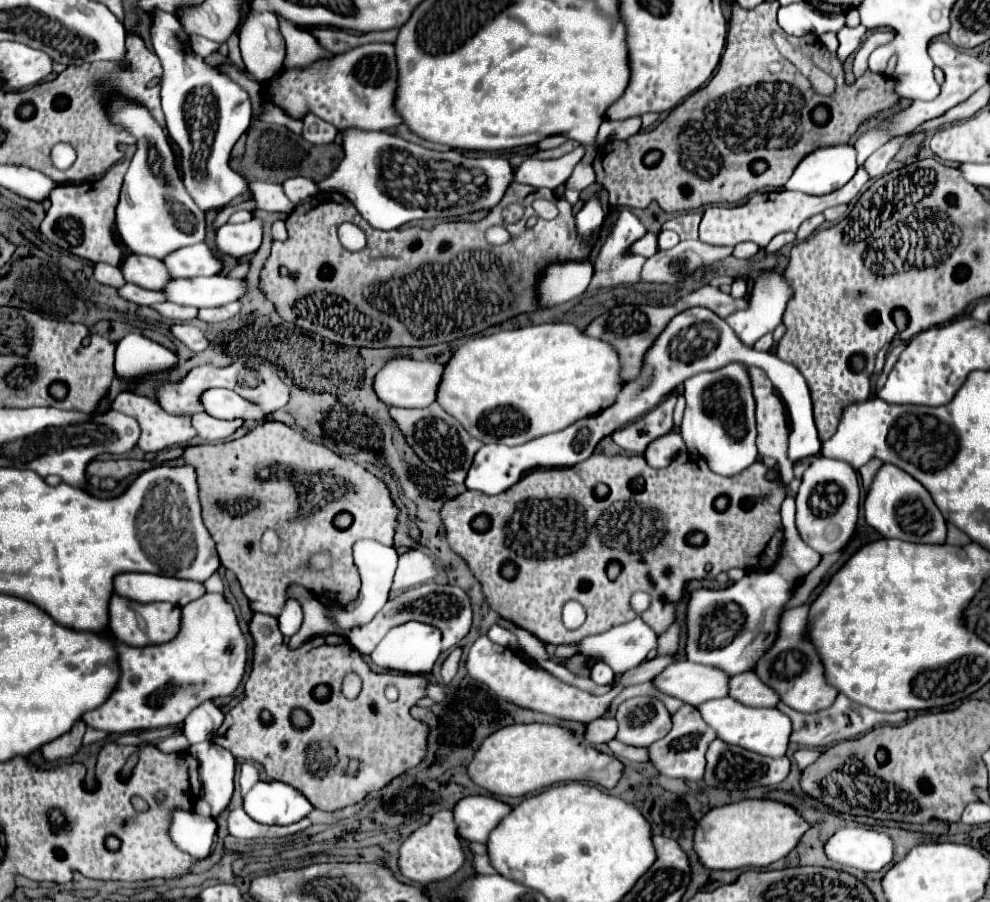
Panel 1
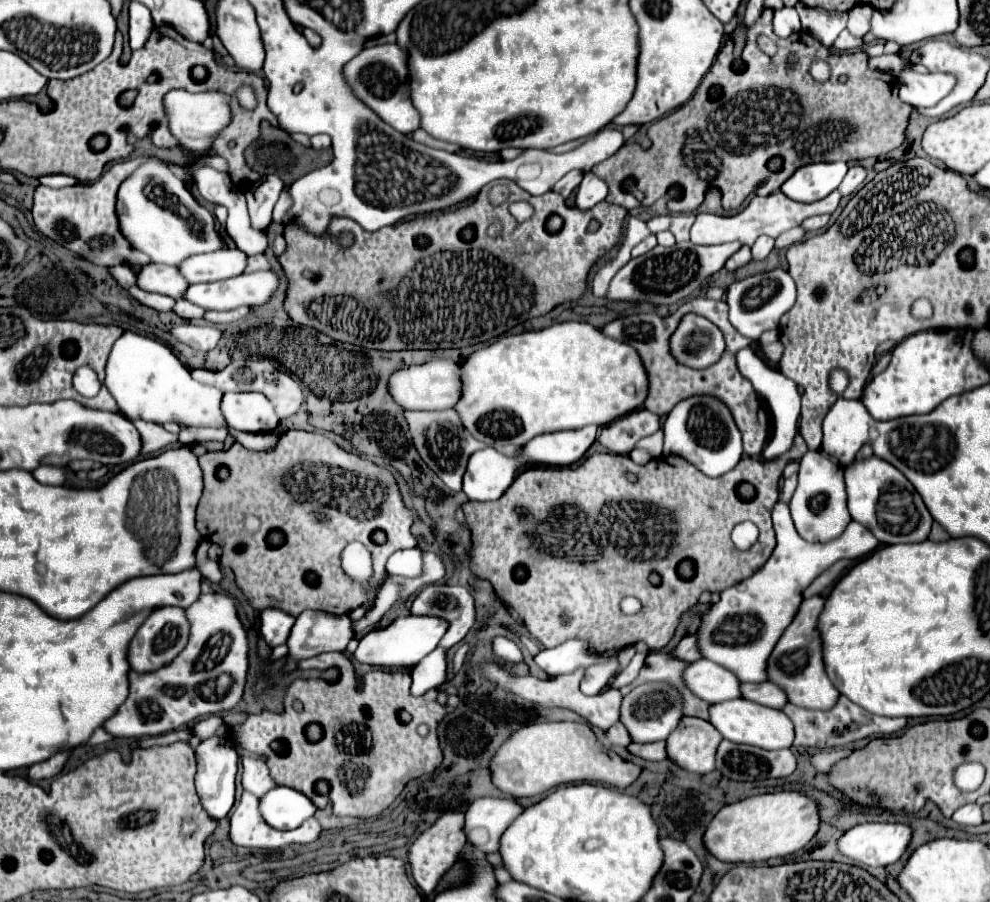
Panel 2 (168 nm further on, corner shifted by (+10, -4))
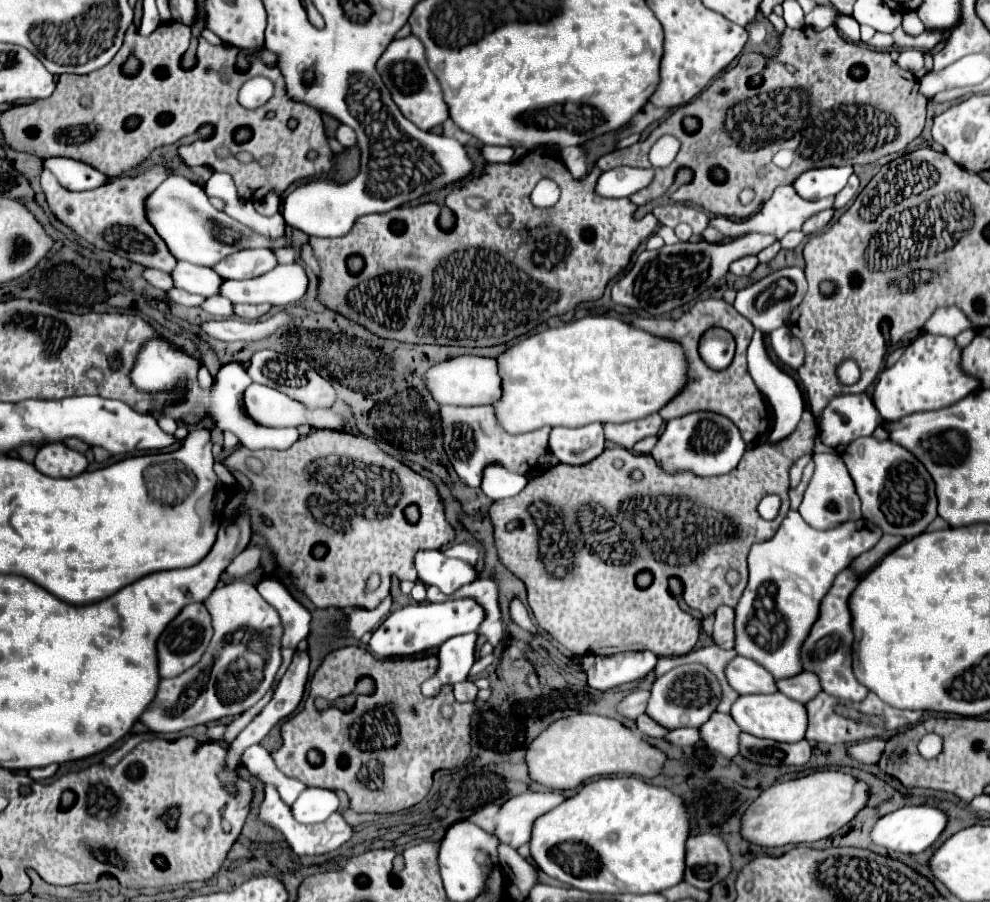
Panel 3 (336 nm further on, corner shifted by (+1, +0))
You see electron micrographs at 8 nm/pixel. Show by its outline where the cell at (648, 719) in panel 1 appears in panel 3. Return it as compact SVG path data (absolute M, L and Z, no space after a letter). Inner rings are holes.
M684 664L656 678L656 682L650 688L646 714L666 730L676 730L684 726L698 728L716 710L718 700L720 700L720 686L716 678L702 664Z

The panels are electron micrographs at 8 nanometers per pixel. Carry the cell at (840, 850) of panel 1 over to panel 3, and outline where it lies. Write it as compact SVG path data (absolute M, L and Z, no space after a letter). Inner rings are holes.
M904 806L900 810L894 810L894 812L878 818L870 832L870 840L872 840L872 844L882 846L892 852L918 854L936 842L936 838L944 830L944 826L946 826L946 814L942 810L932 808L932 806Z

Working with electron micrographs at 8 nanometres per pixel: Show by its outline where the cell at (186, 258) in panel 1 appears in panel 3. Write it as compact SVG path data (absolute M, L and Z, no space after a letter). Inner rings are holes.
M248 248L248 250L238 250L212 266L216 274L224 280L246 280L246 278L256 278L276 266L274 252L268 248Z

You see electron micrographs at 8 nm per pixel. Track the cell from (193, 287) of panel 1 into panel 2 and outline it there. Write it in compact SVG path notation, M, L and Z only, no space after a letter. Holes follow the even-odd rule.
M271 270L249 272L237 278L191 284L185 298L207 310L233 310L267 304L279 286L279 276Z

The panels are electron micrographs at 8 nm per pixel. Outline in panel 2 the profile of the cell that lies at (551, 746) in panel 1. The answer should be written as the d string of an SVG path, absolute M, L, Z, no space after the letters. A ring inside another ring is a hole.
M543 722L513 732L493 756L491 774L493 784L501 792L523 798L543 794L569 782L599 782L623 790L639 778L641 766L623 760L613 750L607 750L585 722Z

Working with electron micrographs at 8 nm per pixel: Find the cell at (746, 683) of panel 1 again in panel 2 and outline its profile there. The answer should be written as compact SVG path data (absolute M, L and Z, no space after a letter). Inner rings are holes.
M761 682L761 684L741 684L743 698L759 702L769 708L783 708L787 704L787 694L779 690L773 682Z

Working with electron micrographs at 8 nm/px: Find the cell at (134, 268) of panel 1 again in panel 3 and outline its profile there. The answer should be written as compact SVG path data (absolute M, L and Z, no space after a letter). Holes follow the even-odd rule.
M178 262L176 268L170 272L174 280L174 288L186 290L190 294L200 294L204 298L218 294L222 278L212 268L194 266L190 262Z

